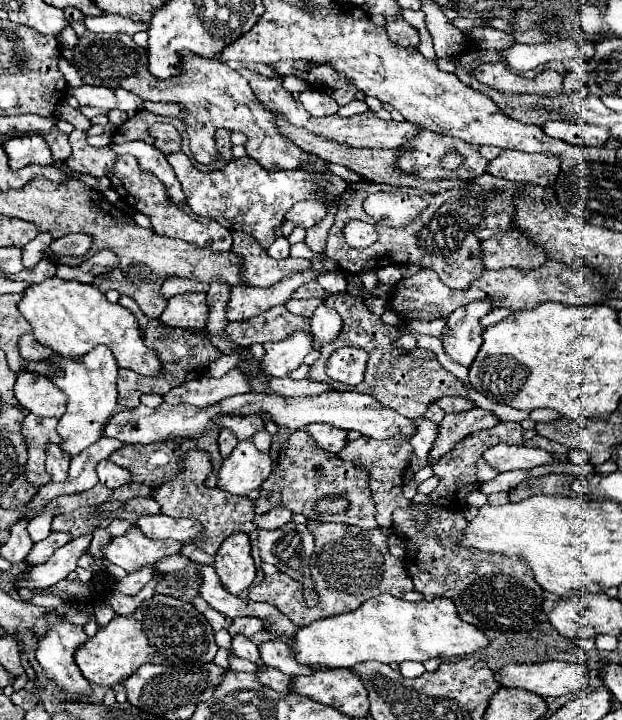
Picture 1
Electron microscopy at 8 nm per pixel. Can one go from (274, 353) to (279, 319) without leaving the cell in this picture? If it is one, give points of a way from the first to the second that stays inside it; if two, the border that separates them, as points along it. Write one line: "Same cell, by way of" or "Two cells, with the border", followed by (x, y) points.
Two cells, with the border (263, 345), (269, 342), (278, 342), (279, 340), (284, 340), (285, 338), (288, 338), (291, 334), (294, 334), (298, 331), (311, 331)

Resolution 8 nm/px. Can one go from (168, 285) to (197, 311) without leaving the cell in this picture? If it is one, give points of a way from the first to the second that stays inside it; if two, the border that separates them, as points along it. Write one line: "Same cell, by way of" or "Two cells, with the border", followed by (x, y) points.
Two cells, with the border (168, 299), (173, 298), (173, 296), (178, 296), (179, 294), (186, 294), (187, 292), (206, 293)

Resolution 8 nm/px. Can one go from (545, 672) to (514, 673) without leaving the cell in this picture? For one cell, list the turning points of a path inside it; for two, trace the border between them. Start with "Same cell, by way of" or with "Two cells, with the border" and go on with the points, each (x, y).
Same cell, by way of (531, 678)

